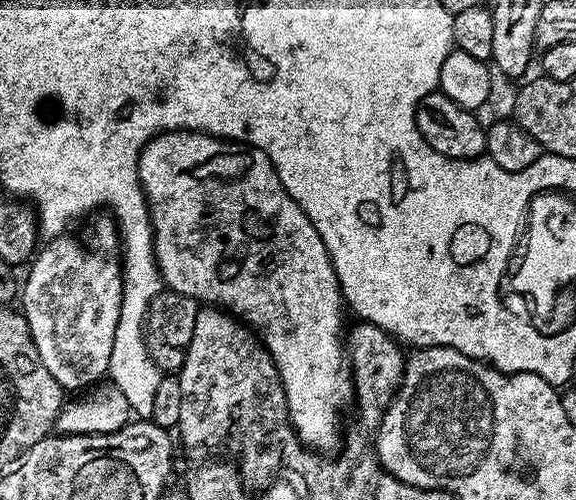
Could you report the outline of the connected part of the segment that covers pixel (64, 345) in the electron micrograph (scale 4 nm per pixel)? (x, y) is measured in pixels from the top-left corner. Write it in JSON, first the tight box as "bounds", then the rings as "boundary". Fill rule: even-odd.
{"bounds":[18,214,124,390],"boundary":[[[108,214],[93,215],[91,220],[92,225],[88,228],[88,252],[92,256],[88,256],[87,250],[72,234],[49,239],[48,245],[35,253],[31,261],[32,269],[25,280],[23,277],[22,291],[18,296],[18,304],[21,304],[19,307],[28,323],[38,358],[42,358],[42,366],[46,366],[50,374],[54,374],[54,382],[58,382],[65,390],[89,389],[109,375],[110,354],[114,350],[114,334],[118,330],[118,318],[122,310],[124,270],[121,257],[117,255],[122,244],[118,225]]]}

